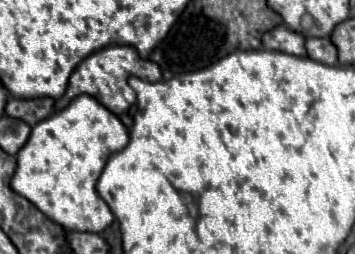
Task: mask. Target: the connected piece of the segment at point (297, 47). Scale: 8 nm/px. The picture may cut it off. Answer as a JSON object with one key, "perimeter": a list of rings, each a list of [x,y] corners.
{"perimeter":[[[277,26],[263,36],[263,46],[273,48],[279,52],[293,52],[293,56],[307,56],[305,50],[305,36],[299,32],[289,30],[287,26]]]}

